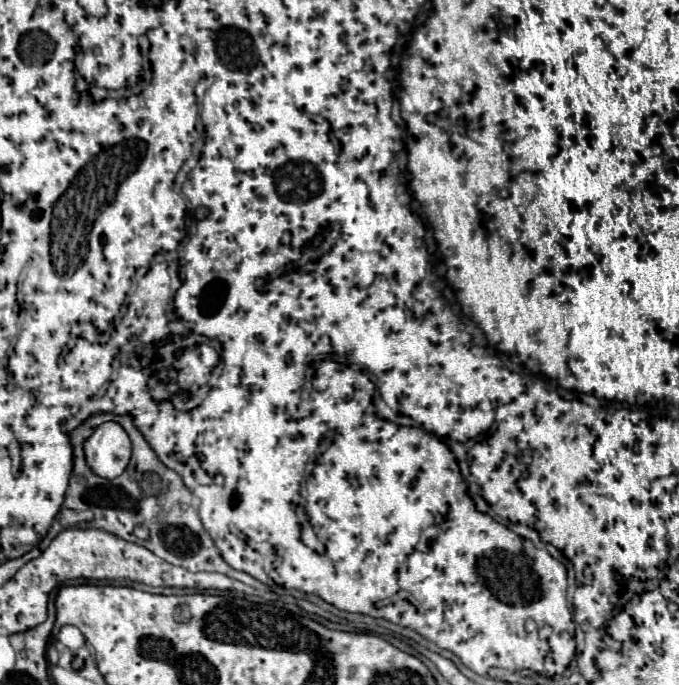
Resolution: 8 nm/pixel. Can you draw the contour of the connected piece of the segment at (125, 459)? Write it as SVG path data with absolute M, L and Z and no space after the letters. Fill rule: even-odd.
M104 423L96 427L92 437L84 443L86 463L96 475L104 479L118 477L130 463L132 445L126 431L118 423Z

